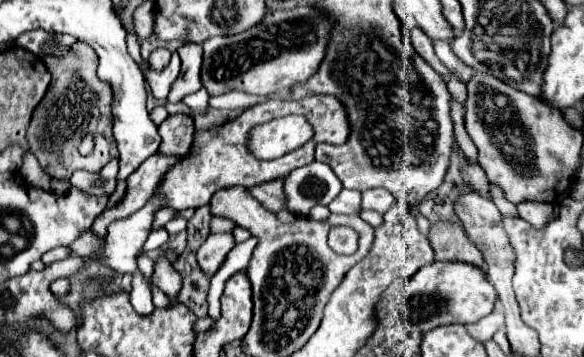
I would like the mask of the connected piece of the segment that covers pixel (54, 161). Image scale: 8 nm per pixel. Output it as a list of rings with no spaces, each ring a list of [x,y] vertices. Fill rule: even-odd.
[[[86,43],[72,45],[72,53],[64,57],[44,57],[44,65],[52,75],[52,83],[44,101],[34,109],[28,127],[28,151],[38,159],[40,167],[54,179],[68,181],[76,169],[98,173],[110,159],[118,155],[112,135],[112,89],[96,75],[98,57]],[[86,133],[94,135],[92,157],[82,157],[78,145]]]

